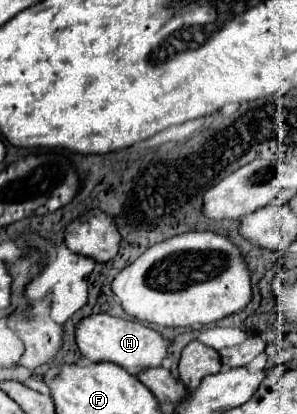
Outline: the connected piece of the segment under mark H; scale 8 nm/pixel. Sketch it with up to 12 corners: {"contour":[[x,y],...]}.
{"contour":[[94,314],[76,326],[90,362],[132,376],[162,366],[168,344],[136,320]]}

